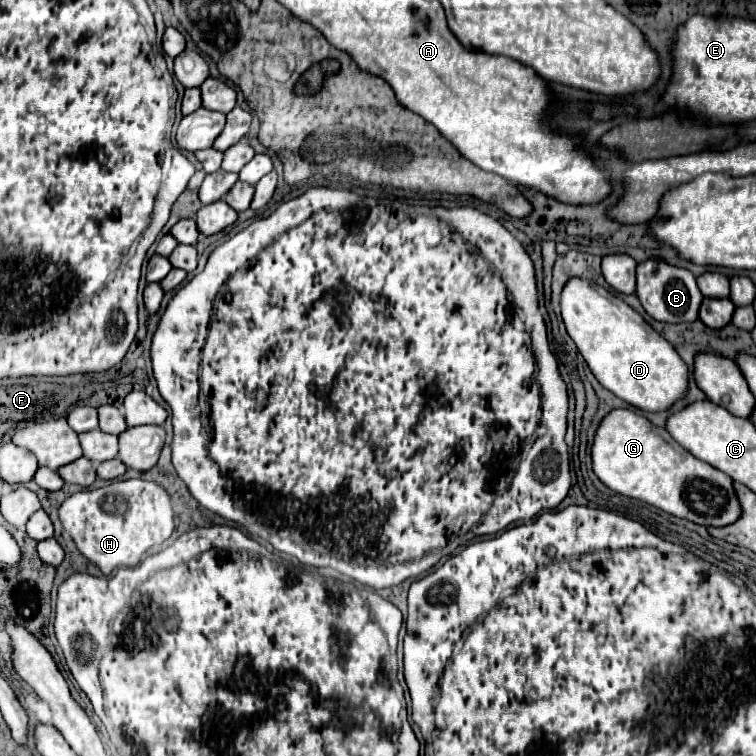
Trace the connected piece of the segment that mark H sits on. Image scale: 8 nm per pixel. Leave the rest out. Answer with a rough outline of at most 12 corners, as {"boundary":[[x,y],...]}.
{"boundary":[[146,480],[82,490],[64,530],[105,576],[174,532],[166,490]]}

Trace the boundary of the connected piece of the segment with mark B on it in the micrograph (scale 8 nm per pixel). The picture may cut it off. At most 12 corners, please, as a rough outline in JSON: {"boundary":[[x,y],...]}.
{"boundary":[[648,260],[636,268],[644,310],[658,322],[694,322],[696,278]]}

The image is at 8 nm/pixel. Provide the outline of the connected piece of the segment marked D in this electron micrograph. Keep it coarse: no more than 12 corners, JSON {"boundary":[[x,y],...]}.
{"boundary":[[572,278],[562,318],[596,380],[644,412],[688,366],[606,288]]}

